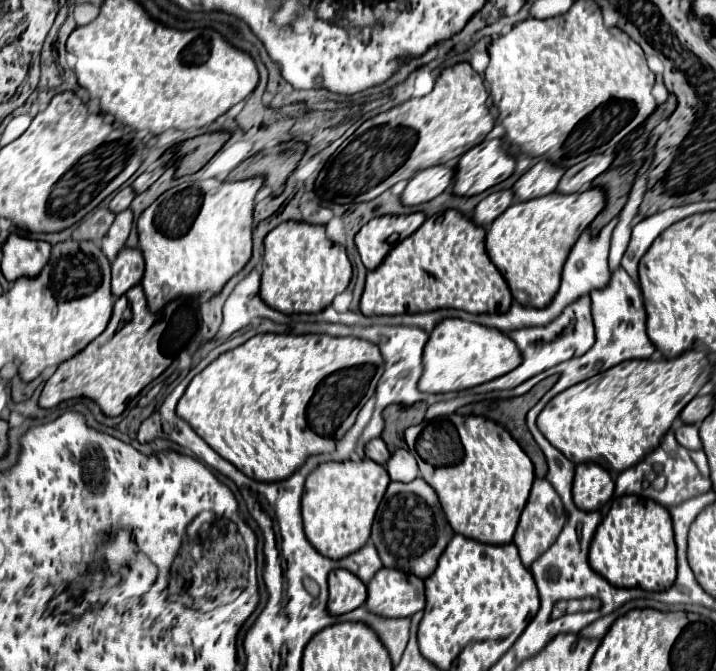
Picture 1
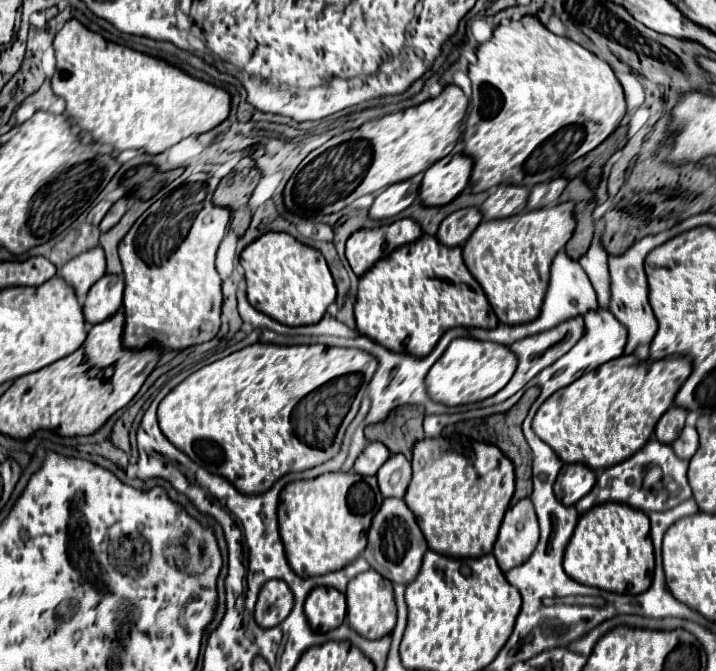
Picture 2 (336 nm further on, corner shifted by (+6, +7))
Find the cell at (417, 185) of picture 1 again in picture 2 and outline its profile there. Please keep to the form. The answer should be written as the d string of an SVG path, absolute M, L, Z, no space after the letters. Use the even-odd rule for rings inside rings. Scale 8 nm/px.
M401 181L401 183L389 185L375 197L375 201L369 209L369 217L377 219L377 221L395 217L397 213L407 209L417 199L417 191L419 191L419 185L411 183L411 181Z

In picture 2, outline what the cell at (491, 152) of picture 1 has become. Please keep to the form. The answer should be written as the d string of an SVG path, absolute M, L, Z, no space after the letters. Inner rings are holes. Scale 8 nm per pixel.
M447 155L425 171L419 199L425 207L443 207L451 203L467 185L473 161L463 155Z

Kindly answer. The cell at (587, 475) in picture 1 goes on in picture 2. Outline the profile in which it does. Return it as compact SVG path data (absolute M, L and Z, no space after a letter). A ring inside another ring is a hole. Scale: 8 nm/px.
M575 463L575 465L563 465L557 481L555 481L555 497L563 505L575 505L581 497L585 497L591 487L595 485L595 475L589 471L589 467Z

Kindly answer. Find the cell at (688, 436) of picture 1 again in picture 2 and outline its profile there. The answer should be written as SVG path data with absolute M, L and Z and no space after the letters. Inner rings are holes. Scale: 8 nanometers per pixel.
M685 425L683 431L681 431L681 435L673 441L671 447L673 447L673 451L675 451L675 455L677 455L679 459L689 461L689 459L695 455L697 447L699 447L699 437L697 437L695 427L693 427L693 425Z

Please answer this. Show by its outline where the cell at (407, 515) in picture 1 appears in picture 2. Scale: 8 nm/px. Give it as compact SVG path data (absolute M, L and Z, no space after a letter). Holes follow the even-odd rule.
M385 499L381 509L377 511L373 525L369 529L369 543L363 551L363 557L371 565L371 569L379 571L385 579L391 583L411 583L421 567L423 555L427 551L427 541L423 539L421 529L417 527L417 521L403 499Z

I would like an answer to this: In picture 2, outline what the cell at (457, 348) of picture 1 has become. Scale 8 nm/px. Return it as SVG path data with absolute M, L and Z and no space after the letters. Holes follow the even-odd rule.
M455 339L427 373L427 395L435 403L443 403L447 407L477 403L501 391L513 377L515 369L517 359L509 347L477 339Z

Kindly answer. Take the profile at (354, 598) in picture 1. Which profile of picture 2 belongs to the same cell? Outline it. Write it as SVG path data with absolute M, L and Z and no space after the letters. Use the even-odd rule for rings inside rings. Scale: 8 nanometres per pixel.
M315 587L305 601L305 615L313 631L327 633L345 621L345 595L331 587Z

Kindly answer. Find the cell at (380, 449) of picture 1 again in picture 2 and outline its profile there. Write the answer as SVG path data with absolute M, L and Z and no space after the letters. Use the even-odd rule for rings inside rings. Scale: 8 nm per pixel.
M369 443L365 451L355 461L355 473L359 475L377 475L379 467L389 459L389 449L383 443Z

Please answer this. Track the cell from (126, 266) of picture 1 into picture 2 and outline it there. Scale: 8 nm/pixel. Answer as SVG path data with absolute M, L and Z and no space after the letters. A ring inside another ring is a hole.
M105 275L101 277L87 293L83 303L85 321L97 325L99 321L109 319L121 309L123 301L123 279L119 275Z

